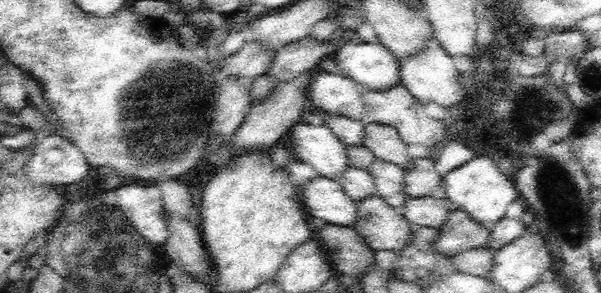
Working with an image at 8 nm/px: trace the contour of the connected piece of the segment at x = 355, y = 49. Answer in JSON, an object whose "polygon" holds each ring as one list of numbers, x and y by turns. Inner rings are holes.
{"polygon":[[340,40,334,62,344,76,354,78,368,92,382,92,402,84,400,58,382,44,348,44]]}

